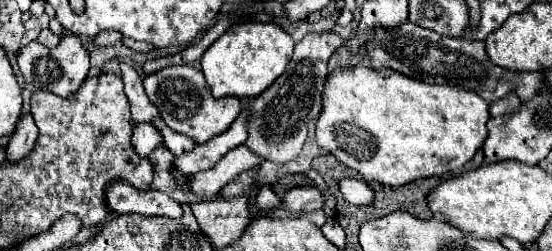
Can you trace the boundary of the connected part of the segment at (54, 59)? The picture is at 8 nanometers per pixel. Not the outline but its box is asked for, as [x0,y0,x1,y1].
[18,34,90,96]

